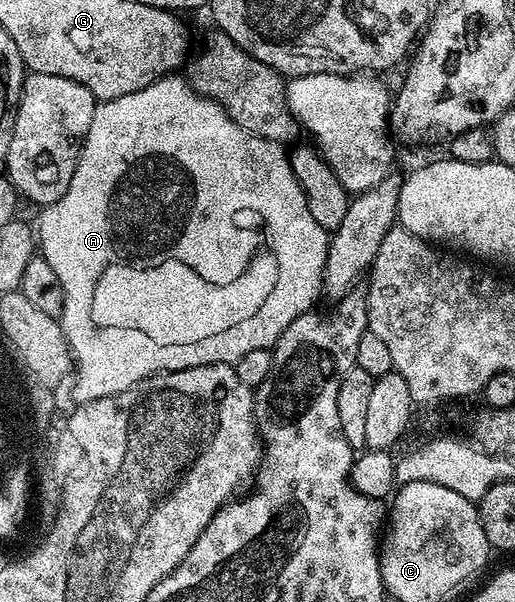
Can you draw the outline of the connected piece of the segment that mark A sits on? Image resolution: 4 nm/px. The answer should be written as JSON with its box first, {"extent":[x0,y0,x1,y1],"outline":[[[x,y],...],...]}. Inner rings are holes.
{"extent":[38,74,330,402],"outline":[[[180,74],[163,76],[134,94],[122,94],[122,98],[97,103],[66,194],[54,204],[43,205],[39,212],[38,252],[50,262],[54,274],[58,274],[58,282],[62,282],[64,309],[58,319],[74,361],[72,392],[80,402],[113,396],[155,372],[173,372],[207,364],[235,366],[238,358],[251,351],[275,346],[290,322],[303,312],[313,311],[315,304],[312,303],[322,296],[330,233],[318,226],[310,214],[306,194],[302,194],[302,186],[298,186],[298,178],[294,178],[285,145],[251,136],[228,117],[221,104],[198,95]]]}

